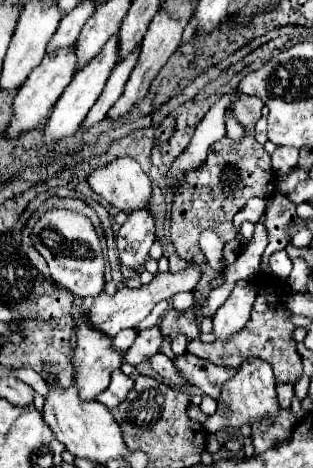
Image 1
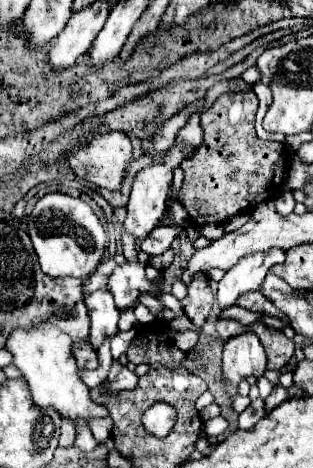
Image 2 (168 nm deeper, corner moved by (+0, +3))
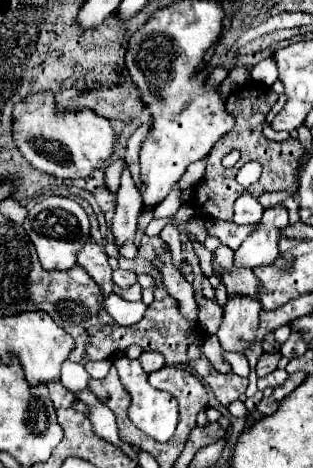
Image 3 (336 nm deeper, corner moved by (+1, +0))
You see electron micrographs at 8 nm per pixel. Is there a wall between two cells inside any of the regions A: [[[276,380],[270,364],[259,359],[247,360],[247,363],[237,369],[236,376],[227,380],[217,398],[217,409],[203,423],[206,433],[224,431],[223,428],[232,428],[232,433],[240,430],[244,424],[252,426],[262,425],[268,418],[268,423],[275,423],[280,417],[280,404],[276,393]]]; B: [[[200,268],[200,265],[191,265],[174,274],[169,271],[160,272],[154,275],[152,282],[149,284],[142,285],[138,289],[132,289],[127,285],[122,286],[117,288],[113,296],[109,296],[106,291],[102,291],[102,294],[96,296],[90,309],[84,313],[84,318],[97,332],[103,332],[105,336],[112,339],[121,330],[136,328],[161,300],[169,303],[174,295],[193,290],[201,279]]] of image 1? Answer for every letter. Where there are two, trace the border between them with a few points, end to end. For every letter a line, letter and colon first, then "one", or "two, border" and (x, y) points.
A: one
B: one

